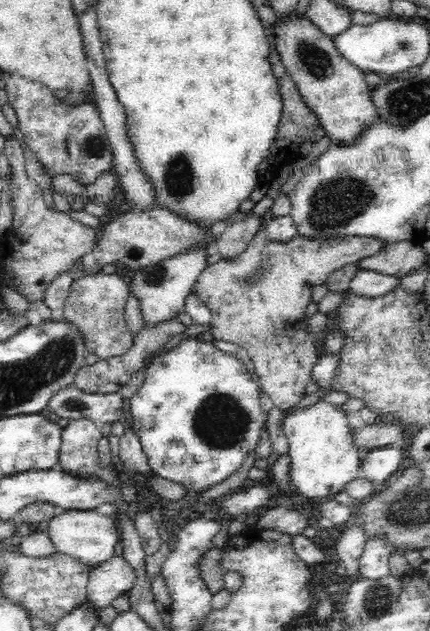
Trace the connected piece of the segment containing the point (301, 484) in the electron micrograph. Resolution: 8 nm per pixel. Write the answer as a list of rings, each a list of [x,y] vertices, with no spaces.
[[[317,401],[311,405],[301,403],[301,408],[293,408],[289,416],[283,420],[283,429],[288,438],[288,452],[290,459],[289,474],[291,482],[303,498],[317,498],[333,496],[357,477],[362,476],[360,464],[364,454],[373,450],[372,447],[355,443],[355,430],[351,438],[349,420],[335,404]]]

